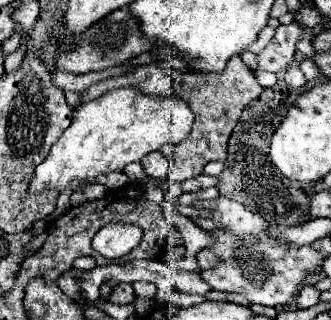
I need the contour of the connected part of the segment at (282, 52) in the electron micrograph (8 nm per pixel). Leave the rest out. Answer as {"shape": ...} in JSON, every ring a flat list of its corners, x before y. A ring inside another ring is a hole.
{"shape":[[278,26,270,44,258,54,258,70,268,70,274,74,286,70,294,60,296,42,300,42,302,36,304,28]]}

